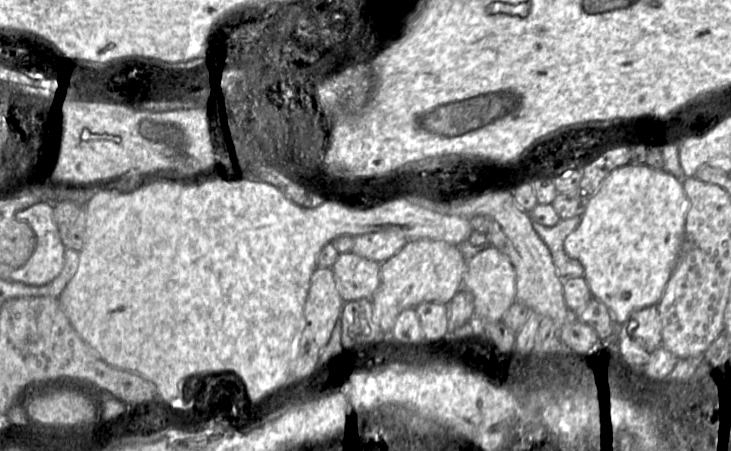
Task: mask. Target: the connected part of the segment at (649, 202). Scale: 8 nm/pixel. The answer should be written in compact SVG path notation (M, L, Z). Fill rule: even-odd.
M628 164L612 170L604 179L598 191L588 199L587 207L581 215L580 225L565 238L564 251L567 256L581 263L584 269L584 278L592 297L606 305L613 315L615 324L622 325L633 312L644 307L657 305L660 301L665 287L675 270L676 262L682 250L685 219L688 210L689 199L683 189L682 179L675 177L663 169L651 168L646 164Z

